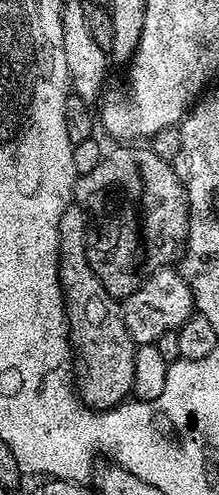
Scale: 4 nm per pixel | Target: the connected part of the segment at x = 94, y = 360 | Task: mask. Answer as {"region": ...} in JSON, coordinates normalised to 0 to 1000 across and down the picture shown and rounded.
{"region":[[[320,410],[269,434],[269,572],[297,598],[297,634],[315,646],[315,695],[342,715],[342,784],[370,798],[370,812],[429,830],[516,830],[603,796],[616,774],[616,725],[630,699],[612,697],[553,642],[553,616],[539,602],[511,600],[470,580],[452,556],[416,547],[388,513],[388,430],[342,410]]]}

